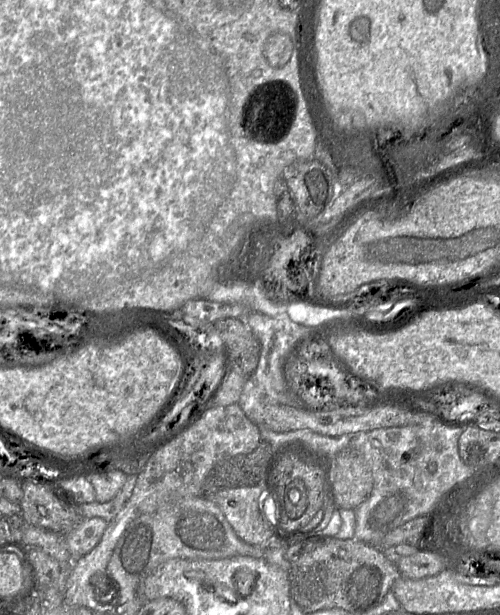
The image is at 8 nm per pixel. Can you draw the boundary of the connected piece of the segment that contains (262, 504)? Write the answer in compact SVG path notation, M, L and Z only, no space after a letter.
M264 483L220 490L213 495L213 501L244 542L253 546L264 546L273 537L273 529L280 520L280 507L275 494L271 494Z

